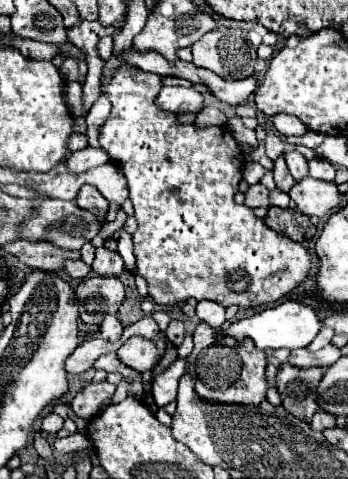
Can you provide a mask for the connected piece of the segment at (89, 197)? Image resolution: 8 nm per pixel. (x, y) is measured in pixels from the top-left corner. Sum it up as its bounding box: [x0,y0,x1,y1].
[75,186,109,222]

